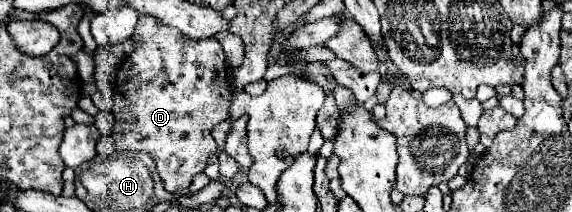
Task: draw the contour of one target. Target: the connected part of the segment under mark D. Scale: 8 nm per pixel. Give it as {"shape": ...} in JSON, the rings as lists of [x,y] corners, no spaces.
{"shape":[[[138,17],[136,31],[132,35],[134,51],[116,71],[118,91],[124,97],[124,103],[114,103],[114,145],[118,151],[138,149],[148,153],[154,163],[156,171],[164,183],[164,189],[176,195],[188,195],[188,187],[196,173],[202,173],[210,153],[216,151],[216,141],[210,137],[210,129],[228,119],[228,107],[233,97],[226,81],[226,56],[220,43],[214,38],[190,40],[184,37],[178,29],[160,23],[156,17]]]}

